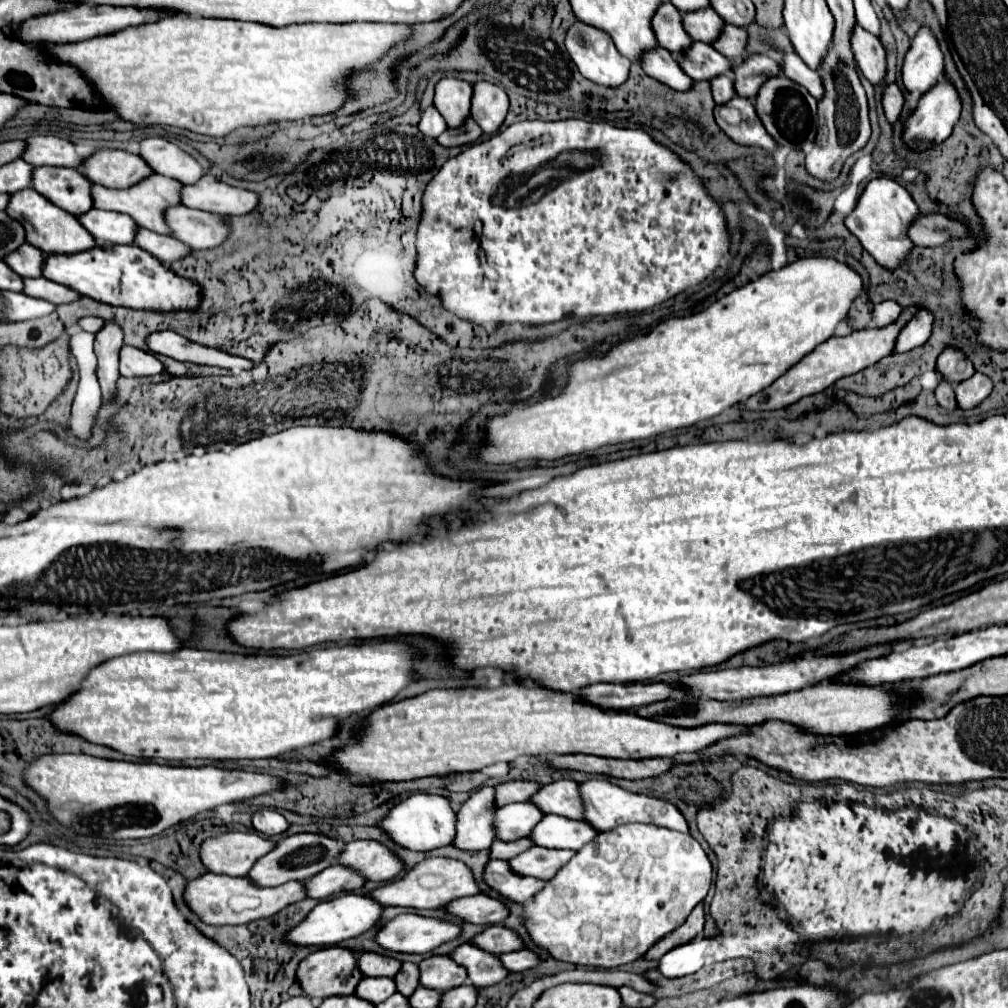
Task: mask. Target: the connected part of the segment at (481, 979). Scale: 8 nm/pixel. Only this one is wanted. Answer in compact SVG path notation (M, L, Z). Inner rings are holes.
M464 943L452 953L454 961L458 965L464 965L468 969L468 981L476 987L490 987L496 985L498 981L504 981L510 971L502 965L500 955L496 953L486 953L474 943Z

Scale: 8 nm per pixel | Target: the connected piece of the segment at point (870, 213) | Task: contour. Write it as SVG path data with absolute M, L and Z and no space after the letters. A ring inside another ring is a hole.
M878 177L866 185L864 193L858 199L858 205L846 217L846 227L850 229L852 235L856 235L860 239L862 247L884 269L894 271L894 269L900 269L908 261L908 257L914 249L914 243L908 237L908 229L914 225L916 219L920 219L920 215L922 213L920 213L918 205L914 203L910 193L902 185L898 185L894 179Z

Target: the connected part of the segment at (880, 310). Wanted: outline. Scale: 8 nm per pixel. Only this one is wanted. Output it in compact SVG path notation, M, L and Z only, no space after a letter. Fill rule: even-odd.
M884 301L884 303L878 303L876 309L874 309L874 323L876 327L884 327L884 325L890 325L892 321L896 321L896 317L902 313L902 307L900 303L894 303L894 301Z

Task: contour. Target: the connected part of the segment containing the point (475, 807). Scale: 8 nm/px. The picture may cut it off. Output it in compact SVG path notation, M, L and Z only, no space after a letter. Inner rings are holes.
M482 787L460 807L454 845L464 851L488 849L496 841L494 787Z

